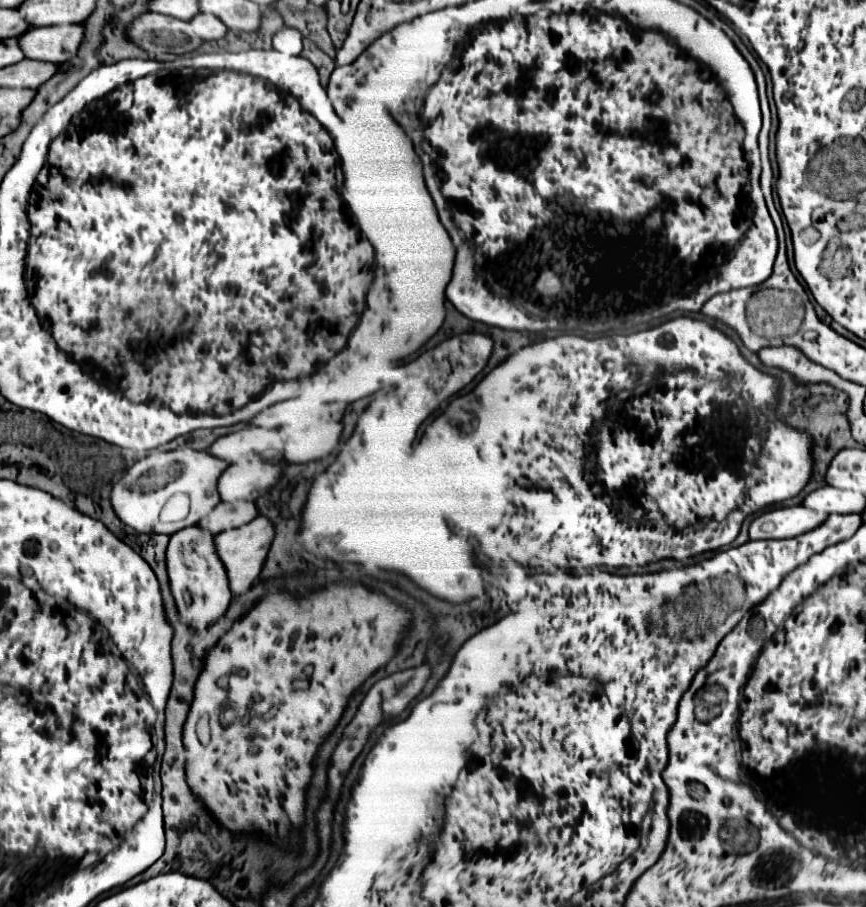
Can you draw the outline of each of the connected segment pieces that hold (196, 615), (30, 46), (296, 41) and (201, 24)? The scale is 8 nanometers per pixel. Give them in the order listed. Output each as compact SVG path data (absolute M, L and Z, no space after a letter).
M191 526L171 536L167 546L167 576L177 612L189 628L205 630L227 612L231 604L227 574L223 564L219 564L219 558L215 556L213 538L207 536L203 528Z
M81 24L29 28L25 34L19 36L19 48L29 60L61 64L75 56L81 38L83 38Z
M283 28L273 34L273 50L289 54L289 56L299 56L303 50L303 36L295 28Z
M197 14L189 20L191 28L197 30L197 36L201 40L219 40L225 36L227 26L223 22L219 22L219 18L215 16L207 16L207 14Z

